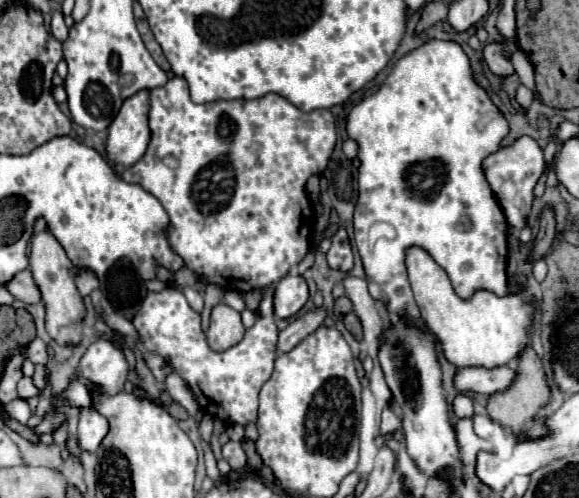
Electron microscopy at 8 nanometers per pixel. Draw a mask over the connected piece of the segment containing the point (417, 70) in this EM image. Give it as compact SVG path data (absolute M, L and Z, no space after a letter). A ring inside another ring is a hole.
M433 39L433 41L427 41L425 45L417 47L415 51L403 55L393 71L389 73L389 77L383 81L383 85L379 87L379 91L367 99L363 99L361 103L357 103L349 117L347 117L347 133L349 137L359 145L359 161L361 161L361 167L359 167L359 199L357 199L357 205L355 205L355 243L357 243L357 249L359 249L359 255L361 255L361 261L363 261L363 269L365 269L365 275L367 275L367 285L369 285L369 293L373 299L377 301L383 301L385 303L385 309L393 315L399 315L407 321L407 325L413 325L413 327L419 327L421 325L421 319L419 319L419 313L417 313L417 305L415 301L411 299L411 287L407 283L407 269L405 269L405 253L409 247L421 247L425 249L449 275L455 291L459 297L471 297L477 289L489 289L493 291L495 295L505 295L507 293L507 219L495 199L495 195L491 193L491 185L485 177L485 169L483 169L483 159L489 157L491 153L499 151L501 149L501 141L507 137L509 133L509 123L505 119L505 115L495 107L495 103L491 101L489 93L473 79L473 69L471 69L471 61L467 57L467 53L461 49L459 43L455 41L441 41L441 39ZM375 221L387 221L395 227L397 231L397 237L393 241L387 241L387 239L379 239L373 249L369 247L369 227L375 223Z

